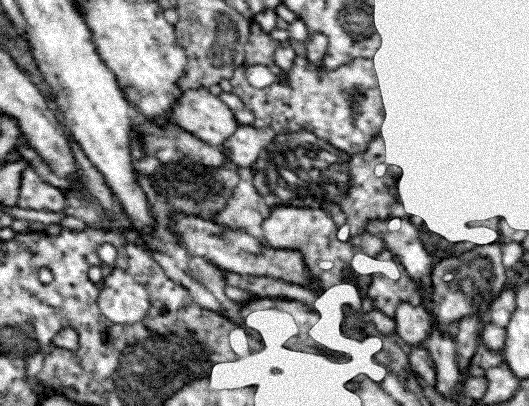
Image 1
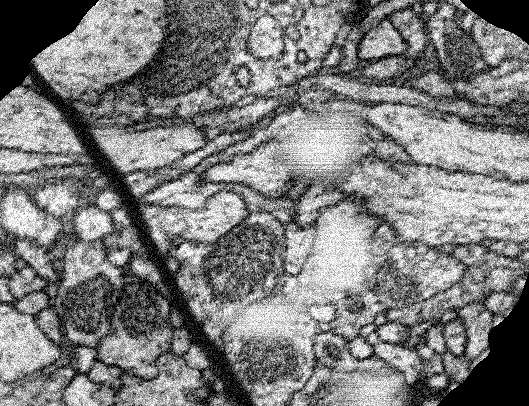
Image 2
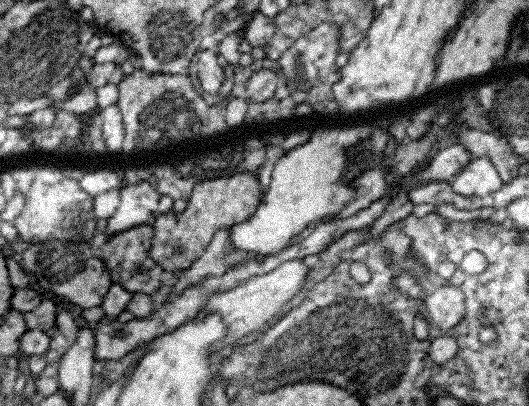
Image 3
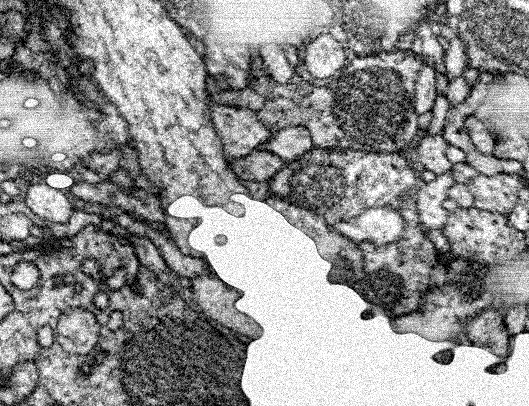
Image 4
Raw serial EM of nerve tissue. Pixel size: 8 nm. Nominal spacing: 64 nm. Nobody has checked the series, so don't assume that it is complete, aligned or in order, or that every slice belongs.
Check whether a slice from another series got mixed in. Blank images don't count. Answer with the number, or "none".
none

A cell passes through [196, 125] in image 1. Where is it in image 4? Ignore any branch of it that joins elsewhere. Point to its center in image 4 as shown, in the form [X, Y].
[242, 133]

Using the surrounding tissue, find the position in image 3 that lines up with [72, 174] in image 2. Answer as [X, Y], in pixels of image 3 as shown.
[132, 343]

